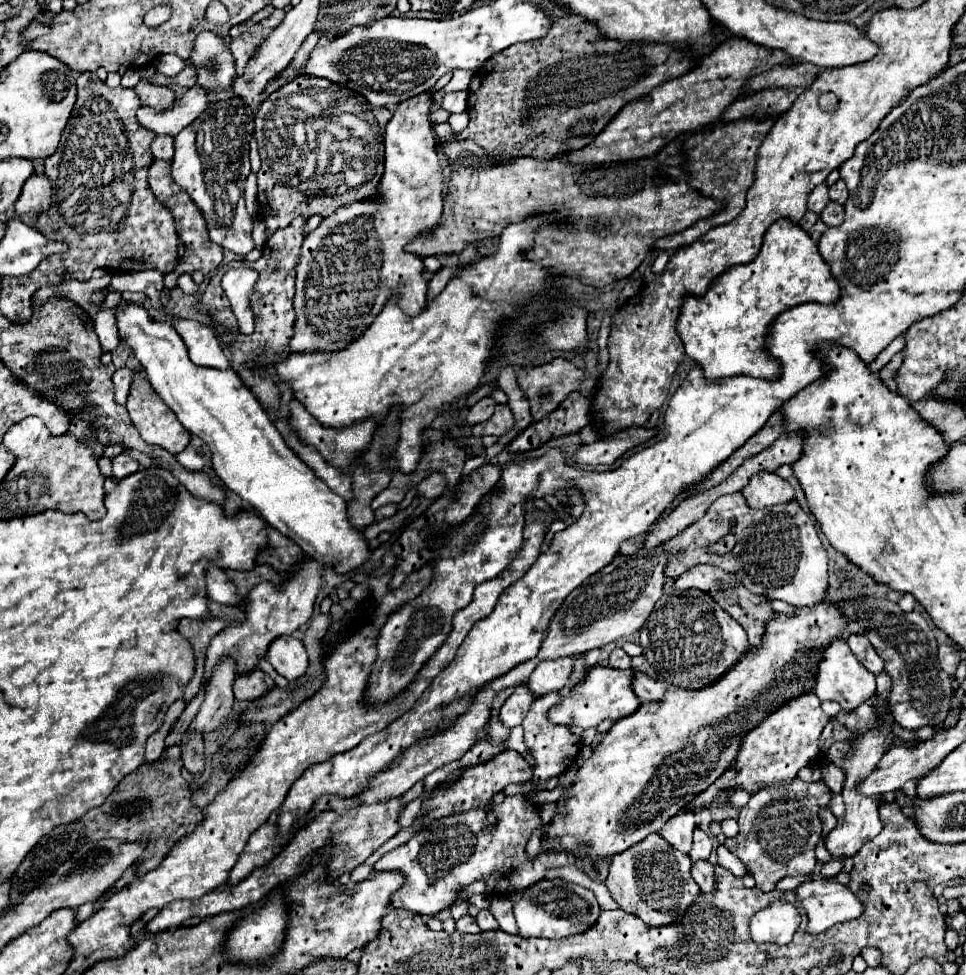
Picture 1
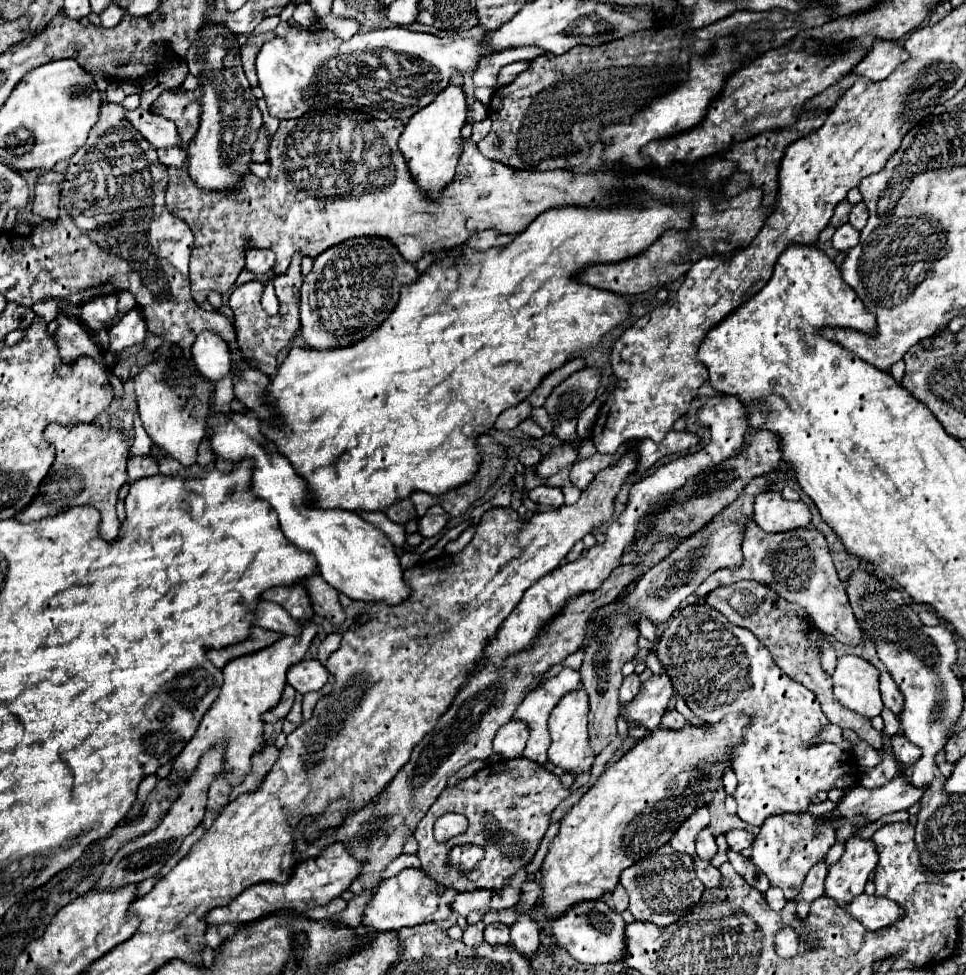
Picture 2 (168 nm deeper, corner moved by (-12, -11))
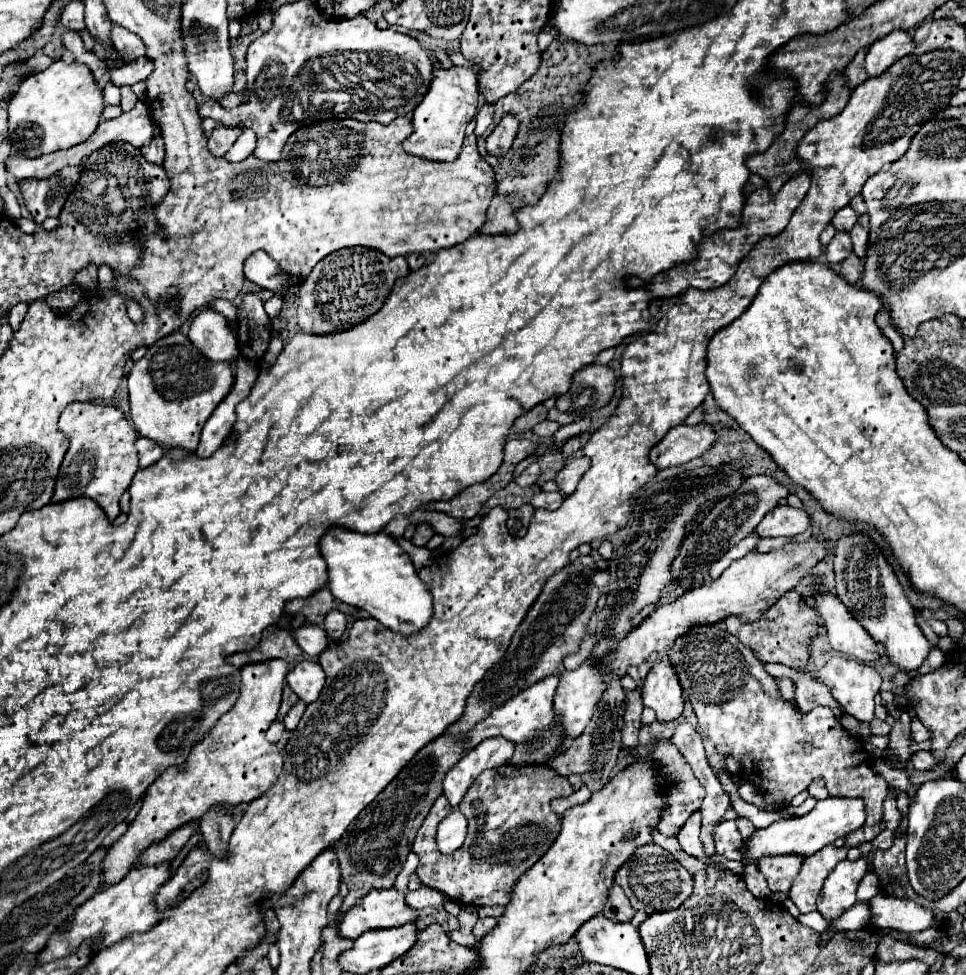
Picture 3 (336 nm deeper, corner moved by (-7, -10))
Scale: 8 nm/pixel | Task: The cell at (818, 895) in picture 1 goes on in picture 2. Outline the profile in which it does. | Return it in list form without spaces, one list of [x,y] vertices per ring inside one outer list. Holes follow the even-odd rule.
[[[867,893],[853,899],[853,903],[847,903],[845,911],[861,925],[865,925],[865,929],[869,931],[877,931],[887,925],[893,925],[901,917],[901,909],[895,901]]]

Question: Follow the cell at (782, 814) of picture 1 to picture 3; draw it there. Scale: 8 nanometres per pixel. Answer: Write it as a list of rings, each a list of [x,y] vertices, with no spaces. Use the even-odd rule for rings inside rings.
[[[796,854],[788,856],[776,856],[776,858],[762,858],[758,862],[758,870],[766,876],[768,888],[772,892],[788,892],[792,886],[792,880],[800,872],[804,858]]]

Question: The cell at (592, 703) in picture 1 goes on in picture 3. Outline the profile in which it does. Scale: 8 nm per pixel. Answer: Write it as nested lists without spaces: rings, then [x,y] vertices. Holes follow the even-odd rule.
[[[668,658],[656,662],[650,674],[646,676],[642,686],[642,702],[644,706],[656,712],[656,718],[660,722],[670,722],[682,716],[684,712],[682,686]]]

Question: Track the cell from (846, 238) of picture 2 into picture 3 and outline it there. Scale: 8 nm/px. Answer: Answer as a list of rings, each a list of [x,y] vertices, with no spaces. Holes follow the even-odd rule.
[[[836,232],[832,242],[826,246],[826,258],[830,264],[840,264],[852,254],[852,240],[848,232]]]

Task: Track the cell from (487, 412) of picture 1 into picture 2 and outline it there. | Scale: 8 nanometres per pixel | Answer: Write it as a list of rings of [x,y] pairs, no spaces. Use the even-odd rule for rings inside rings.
[[[527,401],[519,403],[517,407],[509,407],[509,409],[505,409],[505,411],[497,417],[495,429],[499,429],[499,431],[507,431],[507,429],[517,427],[523,419],[529,417],[529,411],[531,411],[531,405],[529,405]]]

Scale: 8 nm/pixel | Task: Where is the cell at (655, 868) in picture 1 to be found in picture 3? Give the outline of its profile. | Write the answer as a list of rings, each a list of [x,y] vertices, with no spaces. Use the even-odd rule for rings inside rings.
[[[644,844],[636,848],[632,858],[628,858],[628,862],[618,868],[614,882],[624,888],[626,896],[630,898],[630,904],[636,910],[644,910],[648,914],[676,910],[692,894],[692,874],[656,844]]]

